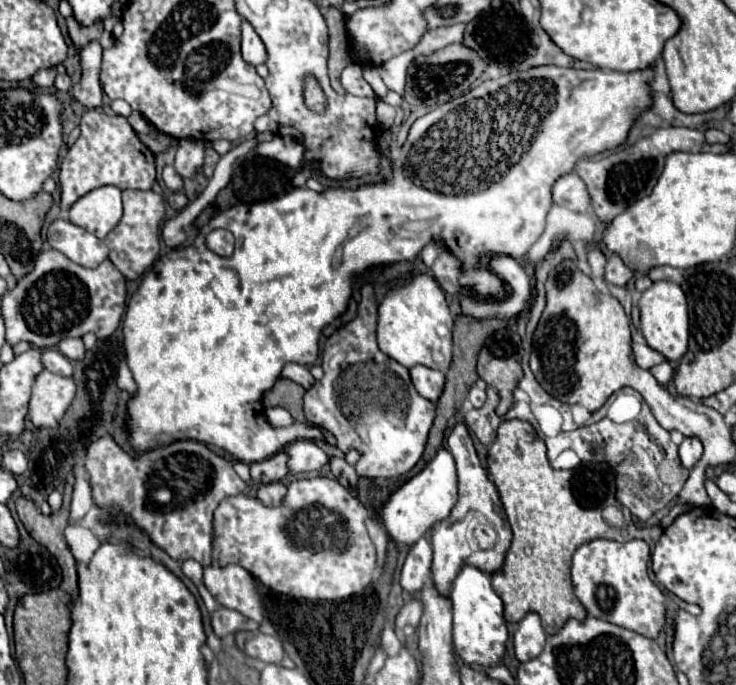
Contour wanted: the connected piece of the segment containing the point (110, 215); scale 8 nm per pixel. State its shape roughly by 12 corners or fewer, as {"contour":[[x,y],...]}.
{"contour":[[106,185],[70,207],[70,221],[104,239],[122,217],[120,189]]}

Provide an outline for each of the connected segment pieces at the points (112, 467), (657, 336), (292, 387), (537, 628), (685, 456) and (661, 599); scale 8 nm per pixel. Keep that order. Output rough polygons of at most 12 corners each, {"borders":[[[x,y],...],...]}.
{"borders":[[[182,439],[90,445],[98,505],[174,559],[212,563],[212,513],[246,491],[230,461]],[[654,281],[640,297],[646,343],[668,361],[688,351],[680,285]],[[278,379],[264,393],[264,407],[284,407],[296,421],[306,421],[302,397],[306,389]],[[528,613],[514,633],[516,657],[538,657],[546,633],[536,613]],[[686,437],[680,445],[682,465],[694,467],[702,457],[702,441]],[[594,539],[572,557],[588,615],[656,639],[650,547]]]}

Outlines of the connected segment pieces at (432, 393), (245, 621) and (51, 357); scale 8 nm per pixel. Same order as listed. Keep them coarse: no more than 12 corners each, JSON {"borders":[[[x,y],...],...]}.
{"borders":[[[416,365],[412,383],[436,403],[444,389],[444,373]],[[220,607],[212,613],[218,637],[256,631],[260,625],[238,611]],[[44,349],[48,371],[72,377],[72,363],[58,349]]]}

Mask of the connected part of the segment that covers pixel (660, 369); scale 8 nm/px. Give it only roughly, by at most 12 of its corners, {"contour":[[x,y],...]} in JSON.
{"contour":[[670,363],[656,365],[650,373],[662,387],[672,381]]}

